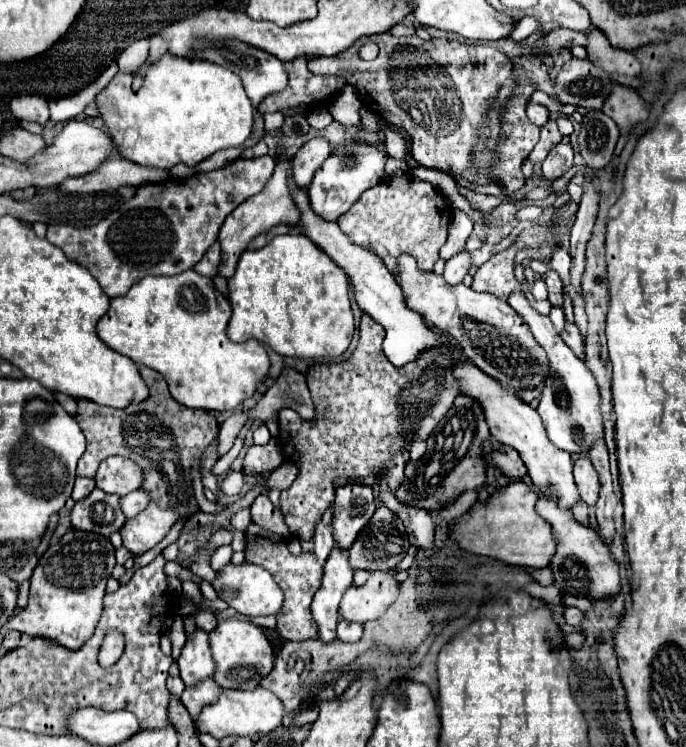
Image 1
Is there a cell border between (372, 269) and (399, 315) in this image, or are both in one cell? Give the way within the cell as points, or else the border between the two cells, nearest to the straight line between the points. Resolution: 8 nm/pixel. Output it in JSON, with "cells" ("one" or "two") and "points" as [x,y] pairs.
{"cells":"one","points":[[387,294]]}

